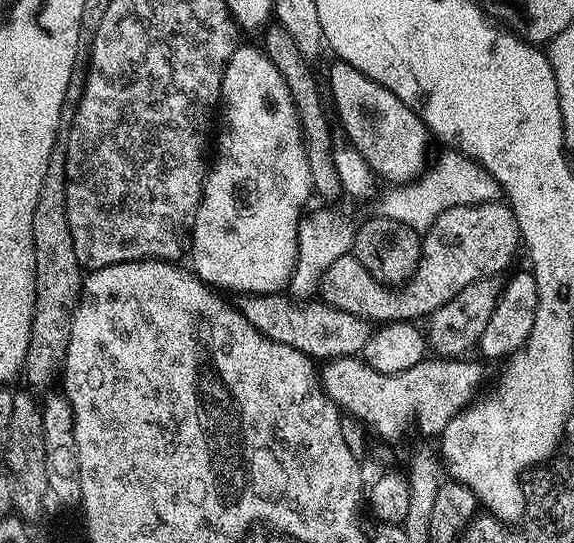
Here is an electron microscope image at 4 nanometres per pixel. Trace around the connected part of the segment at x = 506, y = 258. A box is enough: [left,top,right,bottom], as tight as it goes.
[318,202,521,325]

